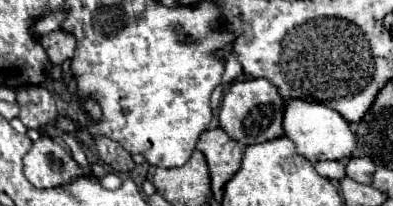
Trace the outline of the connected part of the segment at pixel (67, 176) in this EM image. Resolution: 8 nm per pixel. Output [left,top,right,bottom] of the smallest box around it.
[23,137,89,189]

